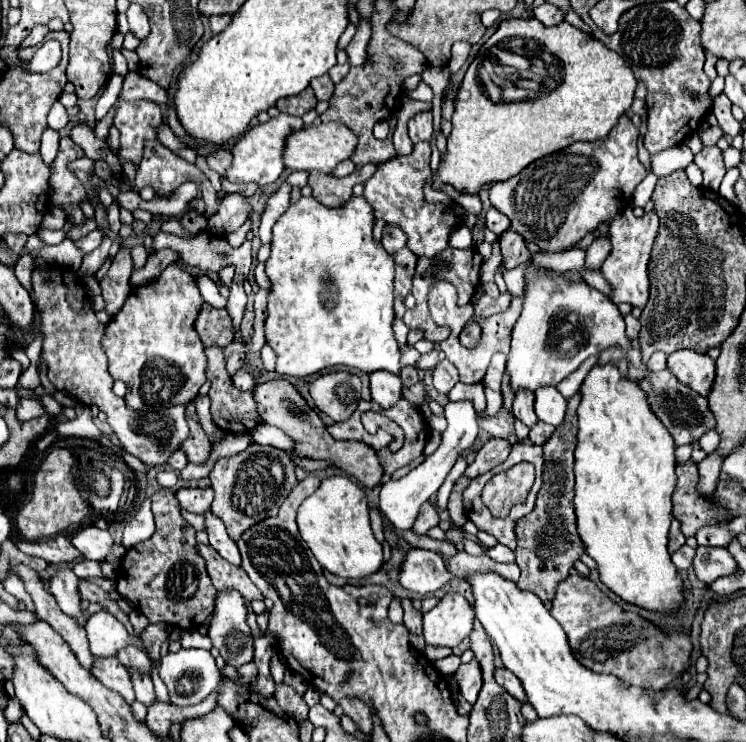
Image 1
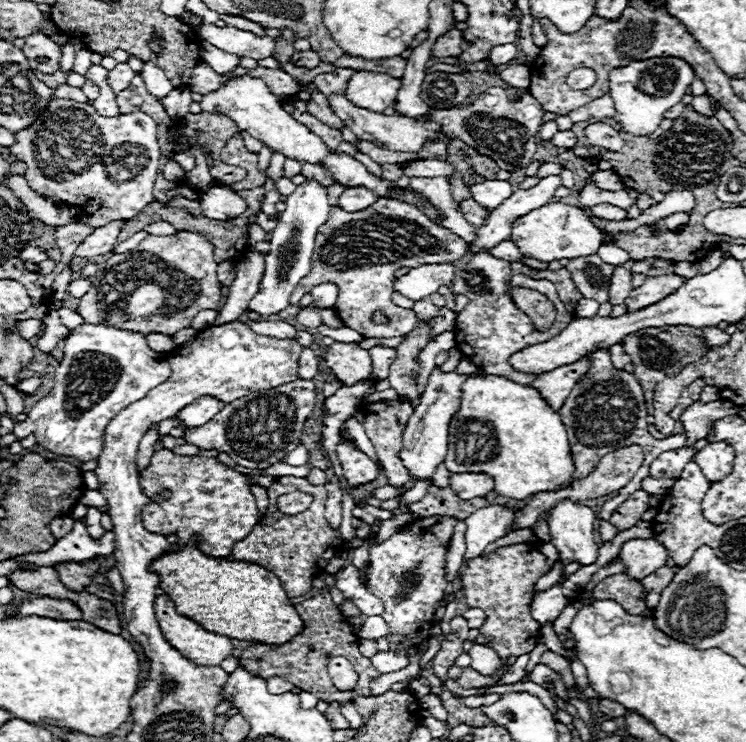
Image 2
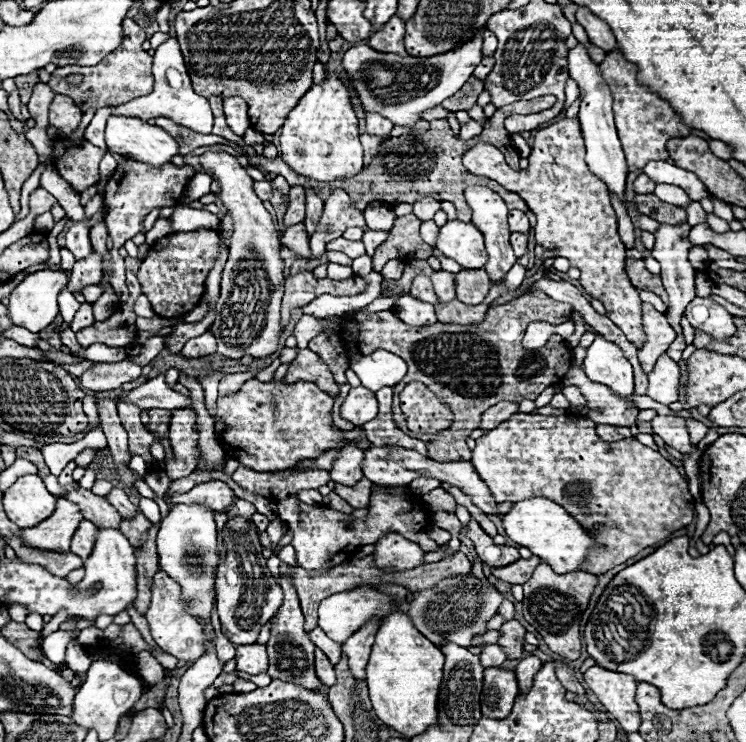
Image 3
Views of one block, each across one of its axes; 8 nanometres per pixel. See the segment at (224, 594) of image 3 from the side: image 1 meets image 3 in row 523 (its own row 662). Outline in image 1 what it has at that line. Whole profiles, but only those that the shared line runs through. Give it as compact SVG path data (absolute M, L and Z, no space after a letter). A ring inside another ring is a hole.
M224 590L216 594L208 636L226 664L240 668L252 662L252 634L246 624L246 600L240 592Z

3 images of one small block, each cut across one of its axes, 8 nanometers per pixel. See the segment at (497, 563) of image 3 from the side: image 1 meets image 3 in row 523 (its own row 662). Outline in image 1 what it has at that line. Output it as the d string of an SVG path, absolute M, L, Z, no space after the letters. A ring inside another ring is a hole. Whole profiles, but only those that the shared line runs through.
M472 660L472 662L468 662L468 664L460 664L460 668L456 670L454 678L456 678L458 684L460 684L460 694L462 694L470 704L474 704L476 698L478 698L480 686L482 686L482 672L480 672L480 666L476 664L476 660Z

